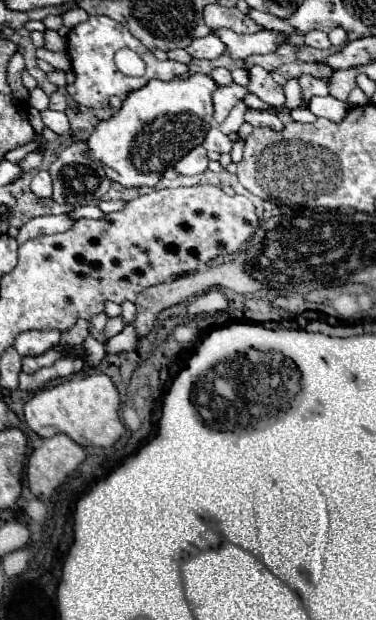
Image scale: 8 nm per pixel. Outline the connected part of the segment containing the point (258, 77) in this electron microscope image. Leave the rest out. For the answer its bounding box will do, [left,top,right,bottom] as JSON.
[248,67,286,107]

